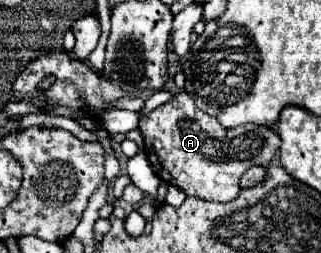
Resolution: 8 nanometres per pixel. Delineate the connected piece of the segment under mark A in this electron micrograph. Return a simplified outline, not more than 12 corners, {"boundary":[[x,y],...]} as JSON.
{"boundary":[[187,93],[139,121],[157,177],[227,203],[281,137],[225,129]]}

